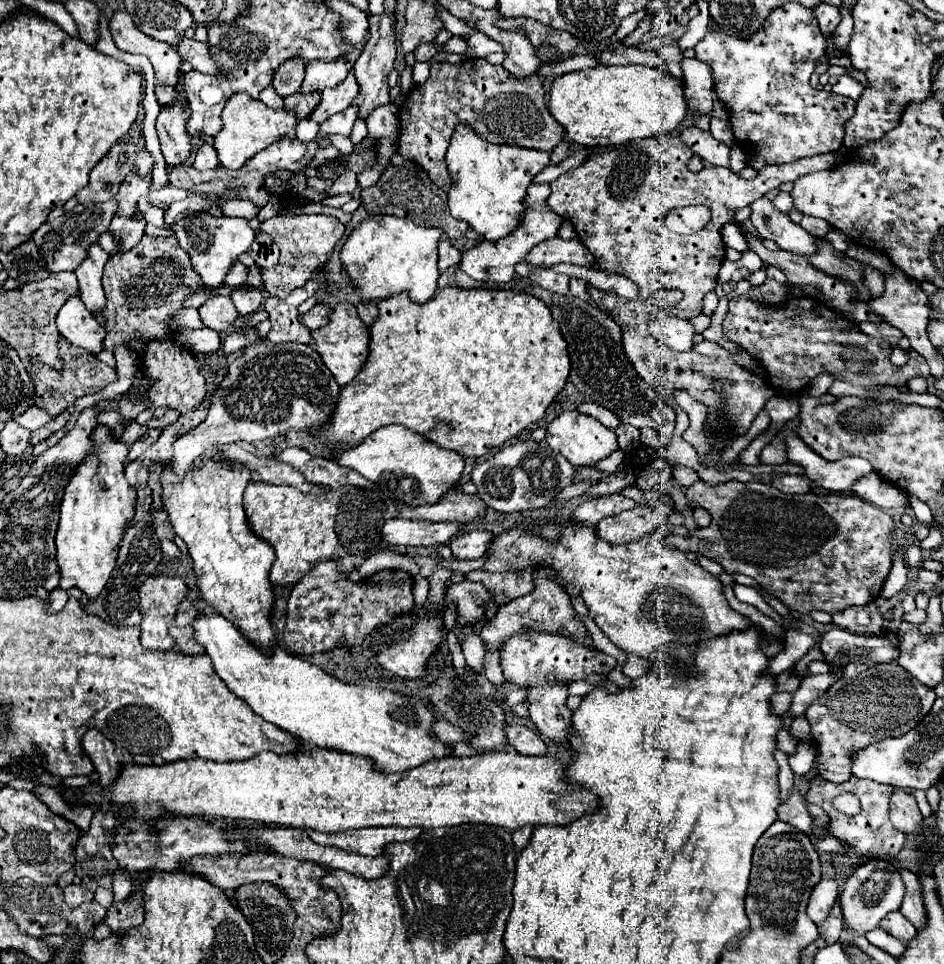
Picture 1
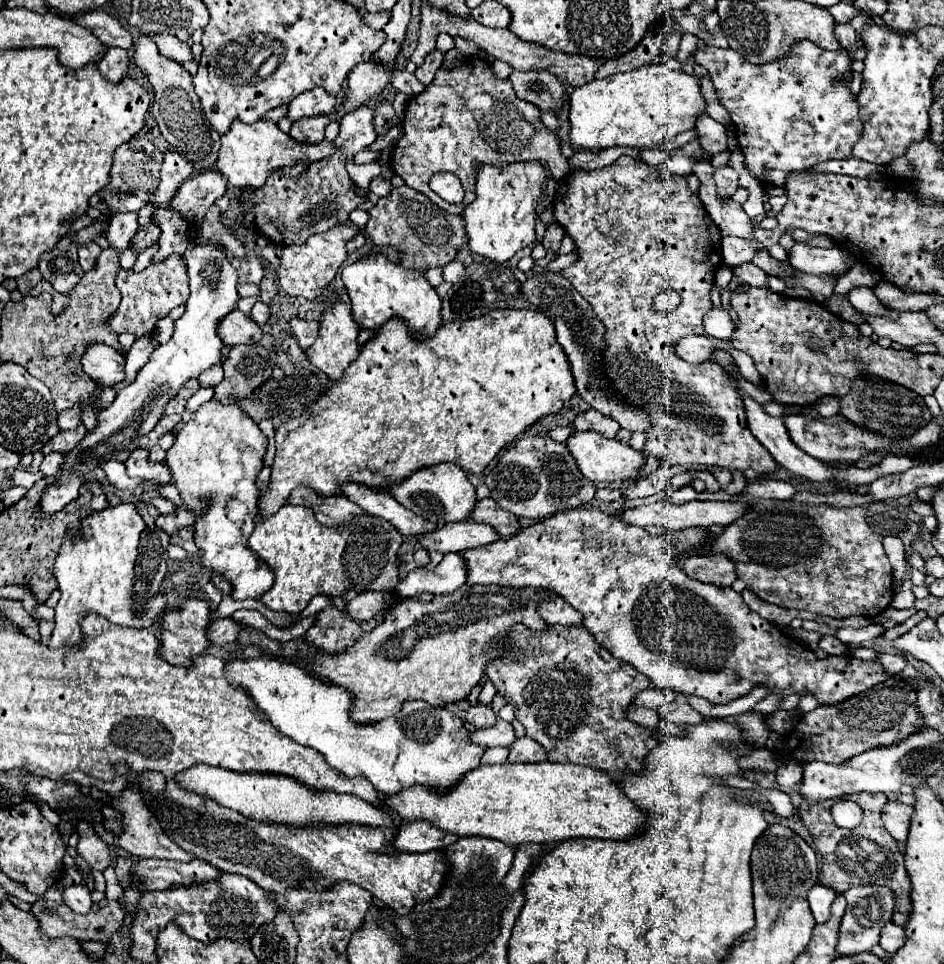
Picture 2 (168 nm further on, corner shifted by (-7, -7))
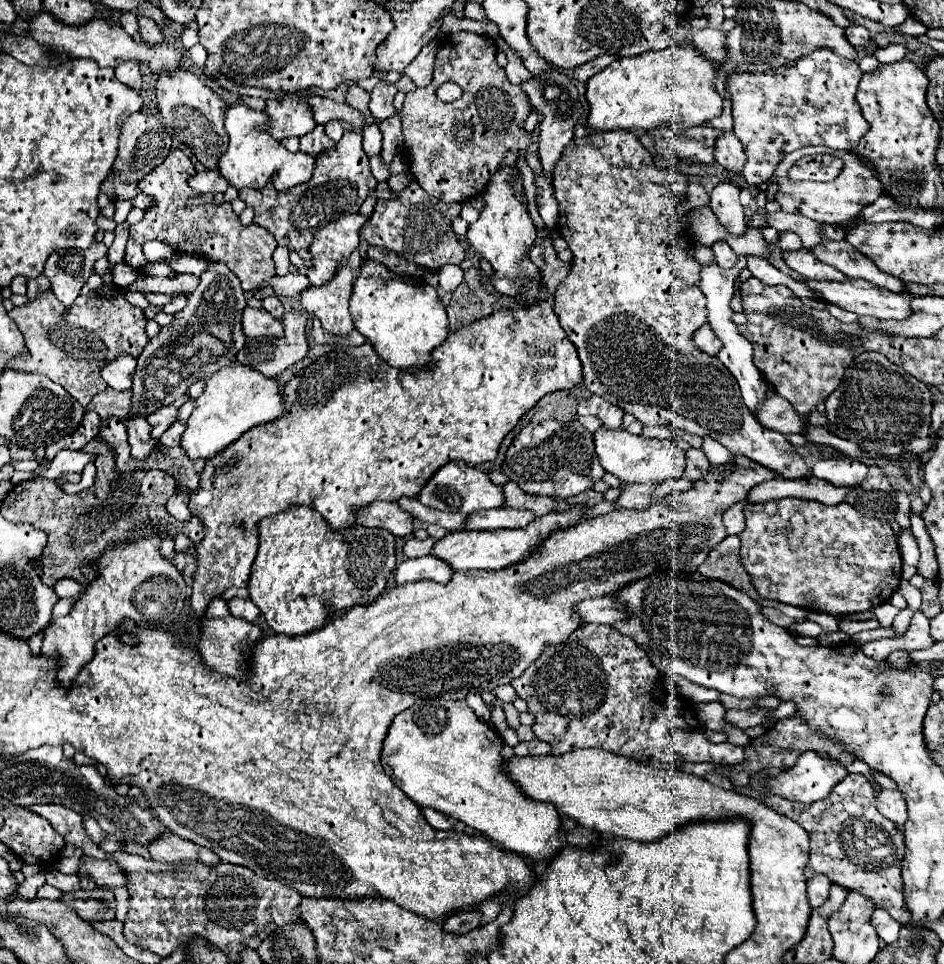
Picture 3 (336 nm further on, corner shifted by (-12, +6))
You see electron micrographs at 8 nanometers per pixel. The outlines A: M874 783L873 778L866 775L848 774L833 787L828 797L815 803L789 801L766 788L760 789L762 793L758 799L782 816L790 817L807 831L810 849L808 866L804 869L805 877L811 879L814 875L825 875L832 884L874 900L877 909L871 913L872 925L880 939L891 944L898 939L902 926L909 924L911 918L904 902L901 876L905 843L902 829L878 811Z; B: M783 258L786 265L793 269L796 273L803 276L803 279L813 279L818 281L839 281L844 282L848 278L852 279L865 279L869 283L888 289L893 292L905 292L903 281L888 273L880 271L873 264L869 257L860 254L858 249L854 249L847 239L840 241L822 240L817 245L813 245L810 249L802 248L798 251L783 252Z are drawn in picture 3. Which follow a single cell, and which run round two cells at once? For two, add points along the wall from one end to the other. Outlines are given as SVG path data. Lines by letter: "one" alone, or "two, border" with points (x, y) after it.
A: two, border (877, 908), (883, 908), (902, 925)
B: two, border (809, 249), (819, 260), (830, 264), (849, 277)

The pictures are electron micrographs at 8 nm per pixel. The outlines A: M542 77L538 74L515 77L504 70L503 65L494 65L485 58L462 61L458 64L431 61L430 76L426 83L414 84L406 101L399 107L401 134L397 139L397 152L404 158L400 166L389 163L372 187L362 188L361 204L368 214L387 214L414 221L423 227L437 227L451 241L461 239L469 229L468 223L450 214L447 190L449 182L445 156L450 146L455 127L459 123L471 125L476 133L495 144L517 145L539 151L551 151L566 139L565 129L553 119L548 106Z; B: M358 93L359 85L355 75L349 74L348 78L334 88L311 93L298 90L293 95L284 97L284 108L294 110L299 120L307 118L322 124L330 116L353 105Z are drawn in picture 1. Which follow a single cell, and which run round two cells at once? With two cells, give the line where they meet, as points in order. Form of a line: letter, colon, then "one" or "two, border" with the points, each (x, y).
A: two, border (404, 159), (411, 158), (417, 162), (437, 184), (446, 190)
B: two, border (321, 92), (319, 102), (307, 117)

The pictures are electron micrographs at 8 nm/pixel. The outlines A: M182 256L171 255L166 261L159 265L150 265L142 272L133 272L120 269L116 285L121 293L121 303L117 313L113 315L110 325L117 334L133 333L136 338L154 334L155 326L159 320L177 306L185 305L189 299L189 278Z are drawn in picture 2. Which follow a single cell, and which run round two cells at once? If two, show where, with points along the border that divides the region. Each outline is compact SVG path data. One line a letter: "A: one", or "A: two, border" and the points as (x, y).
A: one

